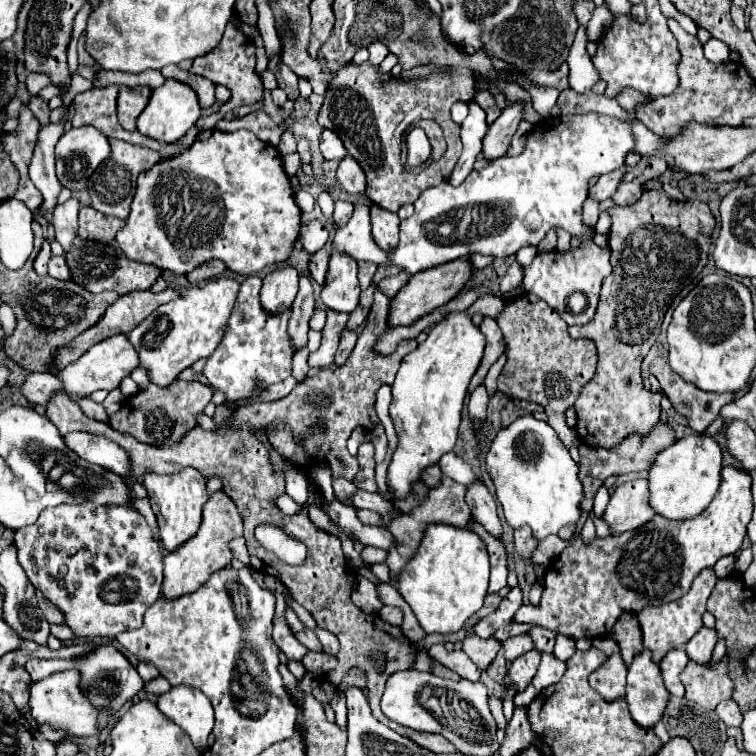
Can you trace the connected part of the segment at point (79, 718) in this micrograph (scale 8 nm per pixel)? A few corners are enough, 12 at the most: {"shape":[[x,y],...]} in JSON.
{"shape":[[74,670],[30,688],[30,712],[68,736],[94,736],[96,708]]}

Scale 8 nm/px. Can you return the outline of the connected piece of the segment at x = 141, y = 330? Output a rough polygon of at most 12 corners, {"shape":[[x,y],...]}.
{"shape":[[218,278],[128,334],[160,388],[216,350],[240,284]]}

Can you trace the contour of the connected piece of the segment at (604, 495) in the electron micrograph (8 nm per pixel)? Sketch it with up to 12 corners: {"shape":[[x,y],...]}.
{"shape":[[602,484],[594,498],[594,514],[602,516],[608,504],[608,488]]}

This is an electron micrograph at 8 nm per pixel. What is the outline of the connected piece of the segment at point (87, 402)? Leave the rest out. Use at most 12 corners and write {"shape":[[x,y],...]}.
{"shape":[[90,398],[78,402],[88,418],[108,422],[108,414],[102,404]]}

